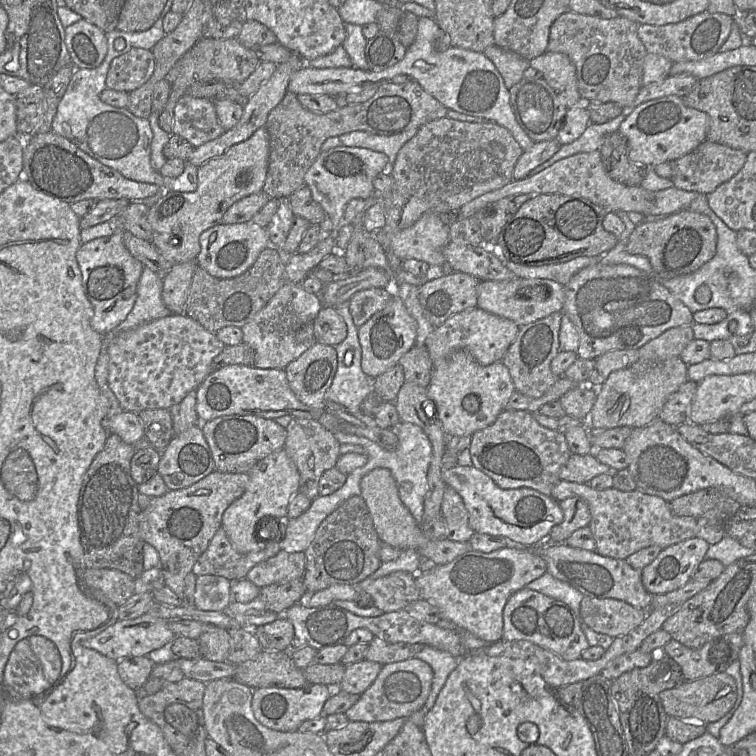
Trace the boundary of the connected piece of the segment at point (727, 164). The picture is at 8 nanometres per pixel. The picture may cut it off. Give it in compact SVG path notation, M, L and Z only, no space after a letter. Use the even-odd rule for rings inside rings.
M706 139L691 152L676 160L666 162L673 164L674 173L671 181L674 187L708 195L737 174L744 166L746 158L747 153L742 150Z

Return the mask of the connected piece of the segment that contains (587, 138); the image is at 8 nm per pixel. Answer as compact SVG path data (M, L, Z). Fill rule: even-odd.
M633 107L623 108L616 118L602 124L590 123L582 135L570 144L561 145L559 151L548 161L533 169L529 176L535 175L553 165L557 161L581 152L599 150L606 135L616 132L623 120L631 113Z

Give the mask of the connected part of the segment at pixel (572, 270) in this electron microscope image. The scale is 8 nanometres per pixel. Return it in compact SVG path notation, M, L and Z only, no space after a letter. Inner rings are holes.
M582 256L564 263L542 266L524 266L509 260L505 260L503 264L520 278L549 279L566 285L577 272L599 259L600 257Z

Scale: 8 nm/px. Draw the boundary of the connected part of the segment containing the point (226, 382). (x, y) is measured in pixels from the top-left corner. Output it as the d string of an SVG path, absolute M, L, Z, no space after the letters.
M227 365L212 371L196 390L196 411L202 422L220 416L239 414L253 415L264 419L276 419L282 415L292 418L314 419L326 412L313 409L295 396L284 369L257 368L253 365Z

